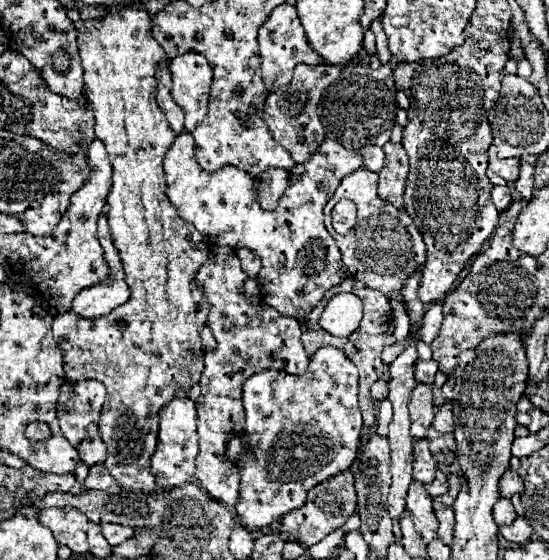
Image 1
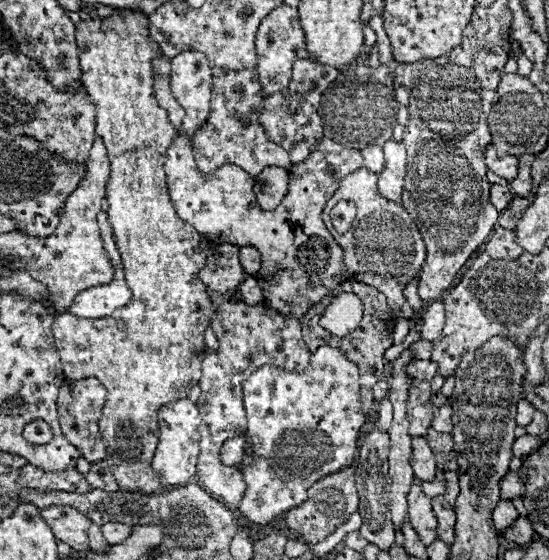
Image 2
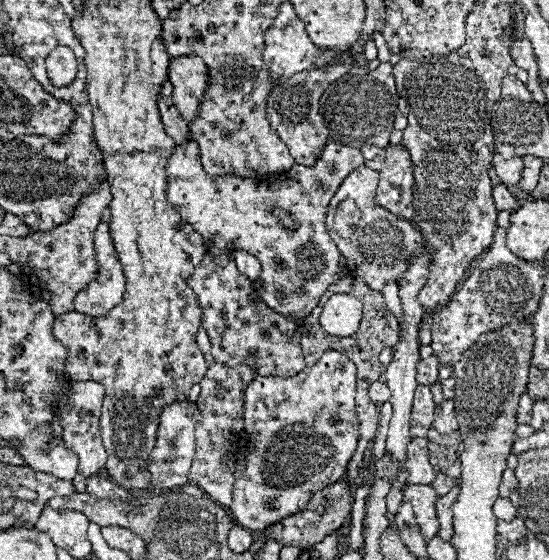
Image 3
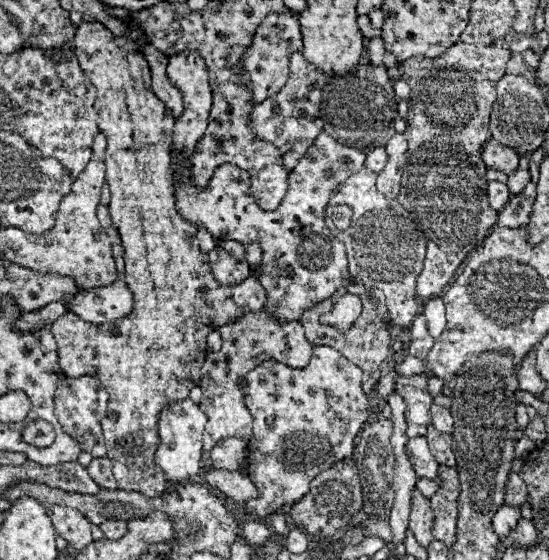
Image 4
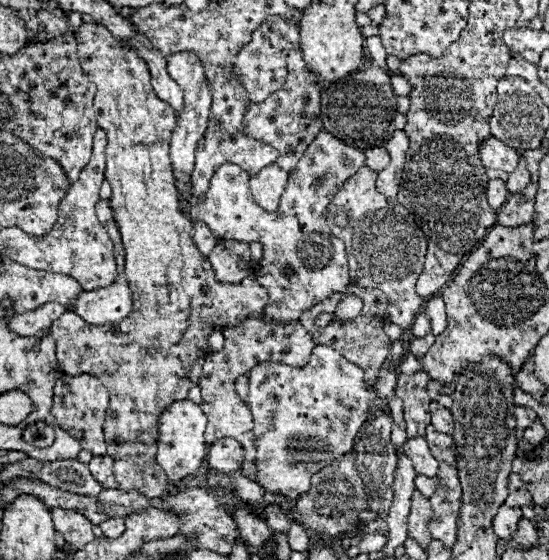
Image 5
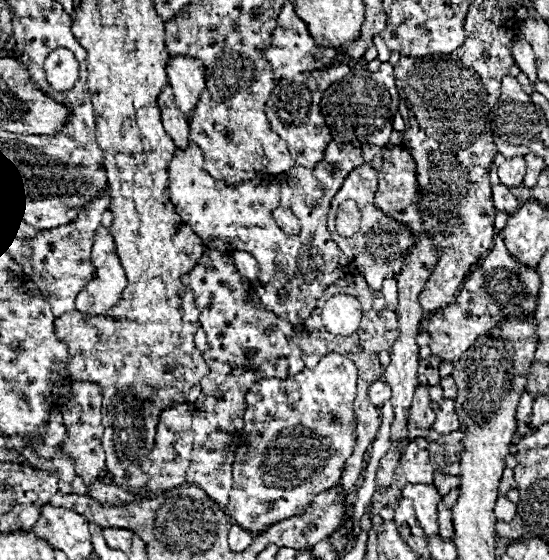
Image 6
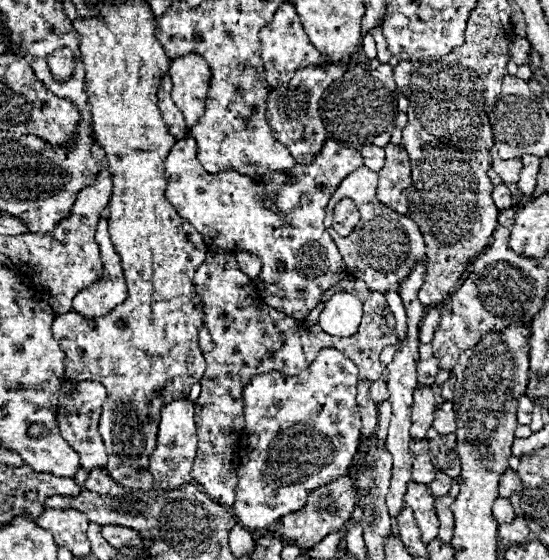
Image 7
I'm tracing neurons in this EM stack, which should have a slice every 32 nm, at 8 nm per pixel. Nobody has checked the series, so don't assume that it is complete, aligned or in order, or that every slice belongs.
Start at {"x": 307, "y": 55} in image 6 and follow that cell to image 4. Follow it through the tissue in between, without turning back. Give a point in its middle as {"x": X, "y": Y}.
{"x": 267, "y": 62}

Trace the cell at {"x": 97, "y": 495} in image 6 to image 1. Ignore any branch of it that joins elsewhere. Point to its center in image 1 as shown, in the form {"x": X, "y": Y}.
{"x": 99, "y": 480}

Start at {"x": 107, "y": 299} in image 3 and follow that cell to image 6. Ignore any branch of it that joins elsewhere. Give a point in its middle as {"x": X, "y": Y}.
{"x": 107, "y": 289}

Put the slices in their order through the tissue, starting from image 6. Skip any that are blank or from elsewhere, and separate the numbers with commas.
6, 3, 7, 1, 2, 4, 5

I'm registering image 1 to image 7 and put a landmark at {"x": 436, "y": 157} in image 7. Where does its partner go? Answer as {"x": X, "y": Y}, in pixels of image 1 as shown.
{"x": 436, "y": 157}

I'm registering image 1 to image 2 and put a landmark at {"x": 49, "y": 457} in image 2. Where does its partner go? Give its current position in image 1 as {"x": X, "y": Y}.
{"x": 49, "y": 457}

